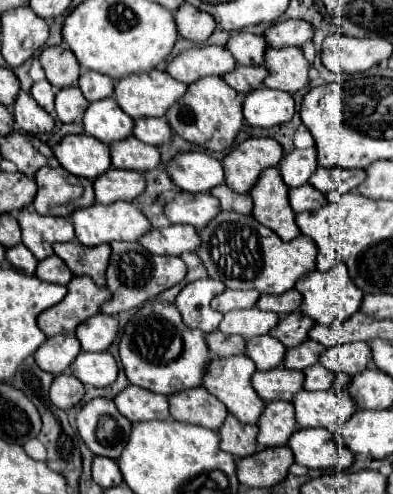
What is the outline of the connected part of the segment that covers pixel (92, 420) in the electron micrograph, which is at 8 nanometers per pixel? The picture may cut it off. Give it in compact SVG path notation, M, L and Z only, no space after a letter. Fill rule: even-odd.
M93 399L77 413L77 431L95 455L117 461L131 435L131 421L117 411L113 399Z

